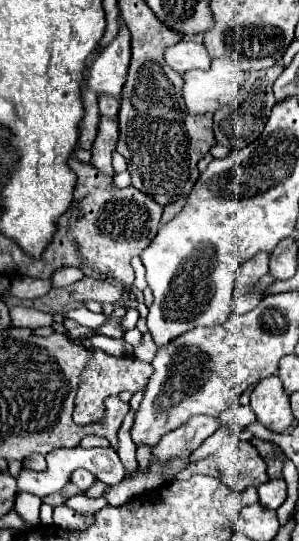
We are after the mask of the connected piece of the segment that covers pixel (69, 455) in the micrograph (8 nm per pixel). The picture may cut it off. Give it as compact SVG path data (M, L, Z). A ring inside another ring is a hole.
M112 446L108 448L62 448L62 450L54 450L46 456L48 468L44 472L34 472L26 466L22 466L22 472L18 476L18 492L32 492L36 496L46 496L52 492L60 492L68 482L70 482L70 474L76 468L86 468L88 472L92 472L98 480L102 480L108 486L114 486L118 482L124 480L124 466L116 454L116 450Z

